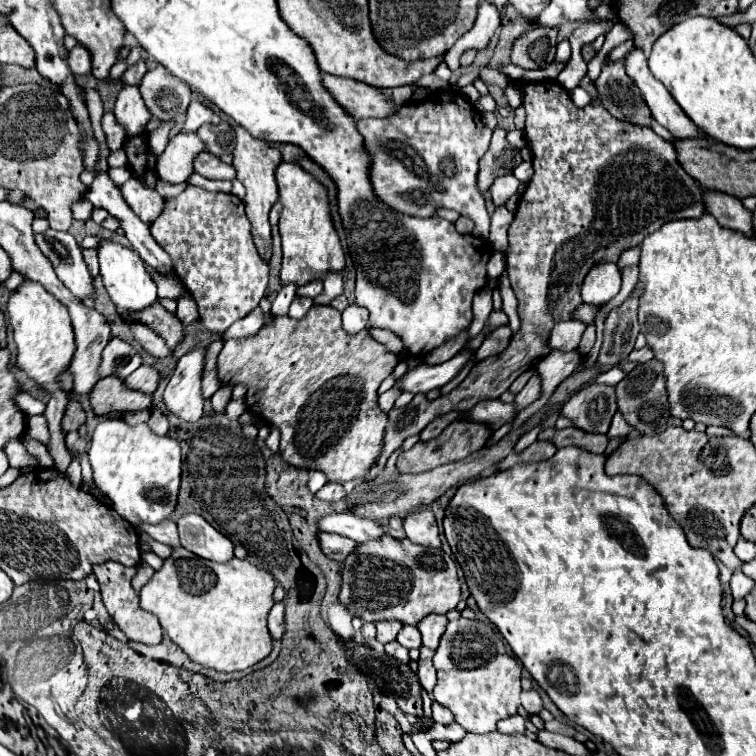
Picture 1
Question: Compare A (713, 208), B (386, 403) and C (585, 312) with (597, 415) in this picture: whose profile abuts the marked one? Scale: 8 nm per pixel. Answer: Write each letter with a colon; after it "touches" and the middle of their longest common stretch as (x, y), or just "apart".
A: apart
B: apart
C: apart

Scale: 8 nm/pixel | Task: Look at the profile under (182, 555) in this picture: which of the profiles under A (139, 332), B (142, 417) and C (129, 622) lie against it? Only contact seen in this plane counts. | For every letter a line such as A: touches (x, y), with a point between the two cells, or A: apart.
A: apart
B: apart
C: touches (149, 611)

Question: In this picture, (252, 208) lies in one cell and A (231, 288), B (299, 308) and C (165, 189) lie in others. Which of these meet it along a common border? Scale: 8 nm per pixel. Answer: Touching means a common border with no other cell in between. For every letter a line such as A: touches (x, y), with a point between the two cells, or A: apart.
A: touches (251, 233)
B: apart
C: apart

